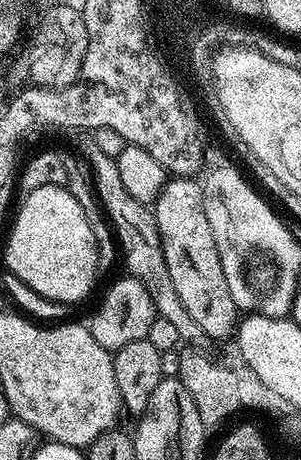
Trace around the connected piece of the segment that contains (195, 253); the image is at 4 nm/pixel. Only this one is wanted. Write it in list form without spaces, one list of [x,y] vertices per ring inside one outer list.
[[[191,177],[168,178],[162,193],[153,204],[153,214],[161,237],[165,265],[169,269],[173,289],[177,289],[181,305],[185,305],[185,313],[189,313],[189,317],[201,325],[208,340],[227,339],[230,335],[232,338],[237,331],[237,308],[229,293],[229,285],[225,285],[225,269],[221,269],[221,257],[217,253],[217,241],[213,241],[213,229],[209,229],[209,217],[205,217],[202,182]]]

